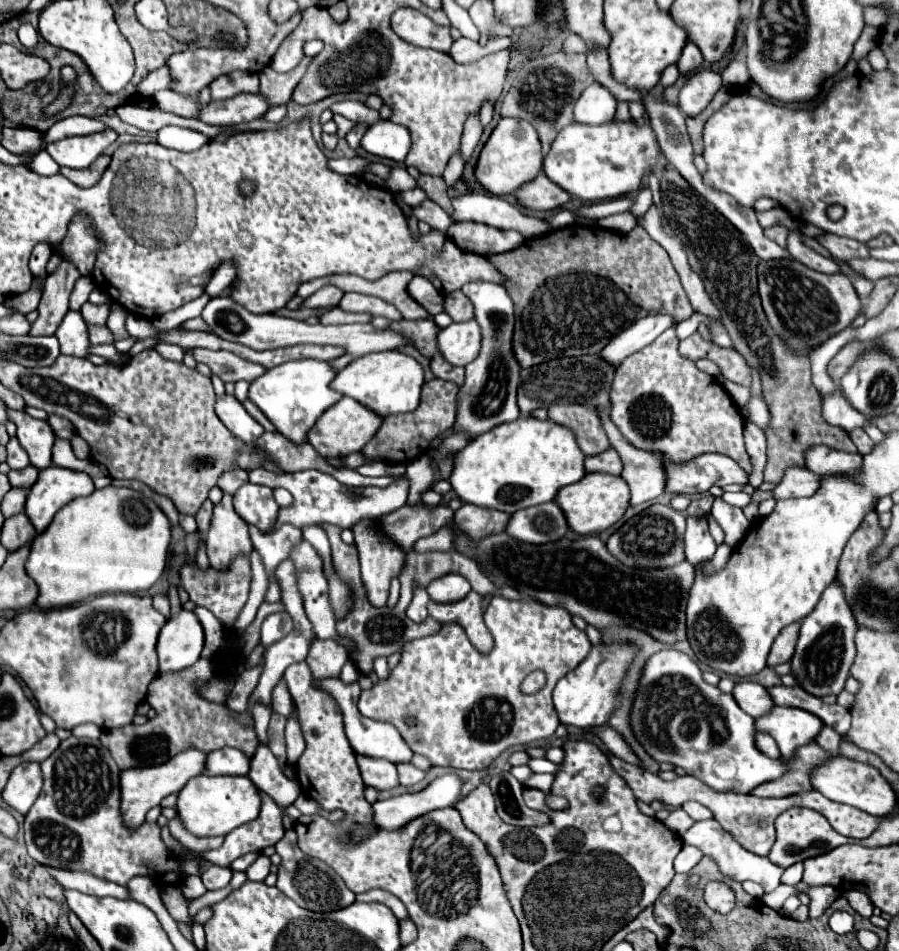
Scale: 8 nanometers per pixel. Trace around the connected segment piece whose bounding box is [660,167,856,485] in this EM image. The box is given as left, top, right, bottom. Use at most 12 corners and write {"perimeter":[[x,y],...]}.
{"perimeter":[[672,167],[664,217],[760,371],[772,413],[764,481],[814,445],[854,453],[822,419],[810,361],[766,323],[758,255]]}

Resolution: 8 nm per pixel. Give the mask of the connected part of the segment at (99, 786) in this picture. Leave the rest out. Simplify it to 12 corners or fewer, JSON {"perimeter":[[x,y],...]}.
{"perimeter":[[94,739],[42,761],[28,855],[126,885],[186,877],[158,823],[130,829]]}

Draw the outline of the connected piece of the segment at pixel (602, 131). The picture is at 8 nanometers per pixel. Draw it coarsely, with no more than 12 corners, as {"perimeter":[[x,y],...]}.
{"perimeter":[[574,123],[544,173],[582,201],[638,191],[668,161],[652,127]]}

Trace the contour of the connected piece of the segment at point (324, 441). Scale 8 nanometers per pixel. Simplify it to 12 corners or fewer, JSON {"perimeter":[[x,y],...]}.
{"perimeter":[[342,397],[318,417],[308,443],[346,457],[376,435],[382,417]]}

